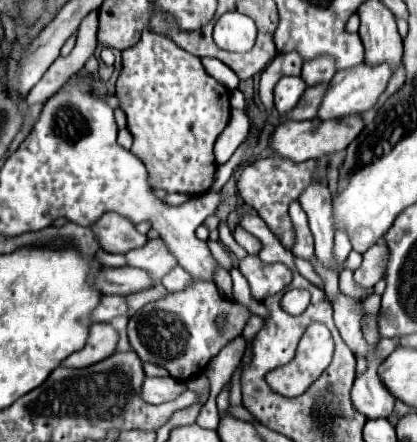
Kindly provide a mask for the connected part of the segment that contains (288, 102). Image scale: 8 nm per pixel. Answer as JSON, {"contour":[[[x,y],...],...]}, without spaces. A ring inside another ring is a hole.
{"contour":[[[285,76],[275,86],[275,108],[279,116],[285,116],[285,112],[291,112],[297,106],[297,100],[307,90],[307,84],[299,76]]]}

